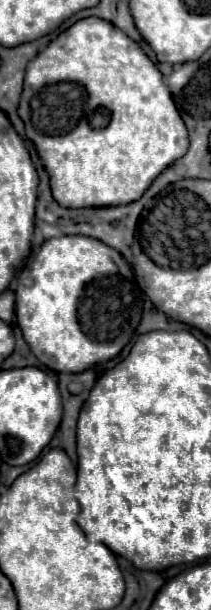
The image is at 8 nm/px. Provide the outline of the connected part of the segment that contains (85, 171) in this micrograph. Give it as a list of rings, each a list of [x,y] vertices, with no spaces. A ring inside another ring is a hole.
[[[87,17],[87,19],[77,21],[67,31],[63,31],[59,37],[55,37],[47,45],[45,51],[41,51],[33,61],[29,61],[25,73],[25,87],[23,87],[23,95],[21,95],[17,113],[25,123],[27,137],[35,143],[39,157],[45,161],[45,169],[49,171],[49,177],[51,177],[53,197],[61,207],[79,209],[79,207],[109,207],[109,205],[133,203],[147,191],[147,187],[153,183],[153,179],[165,167],[169,167],[173,161],[183,157],[187,153],[187,147],[189,147],[189,137],[187,137],[185,123],[181,121],[181,117],[177,113],[177,107],[171,99],[171,93],[169,93],[167,85],[163,83],[163,75],[159,73],[155,63],[145,55],[145,51],[131,37],[127,37],[113,23],[109,23],[105,19],[99,19],[99,17]]]

